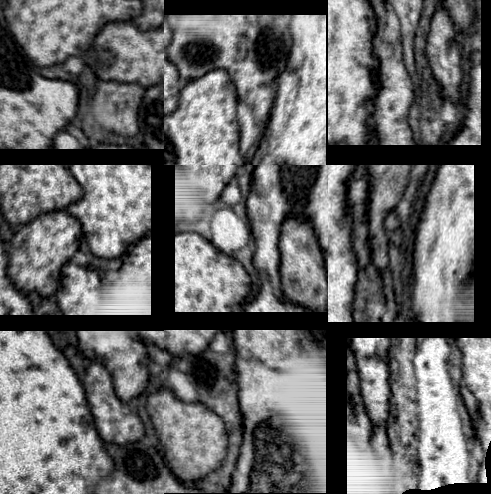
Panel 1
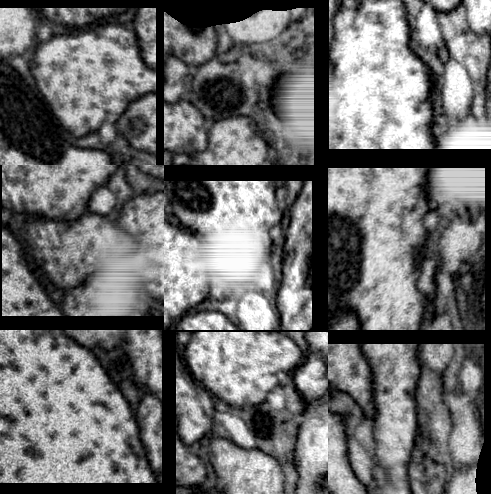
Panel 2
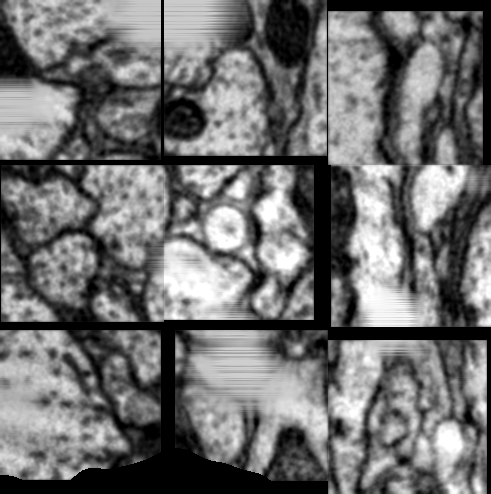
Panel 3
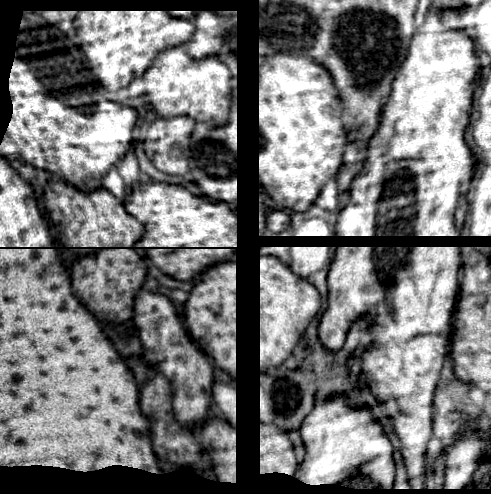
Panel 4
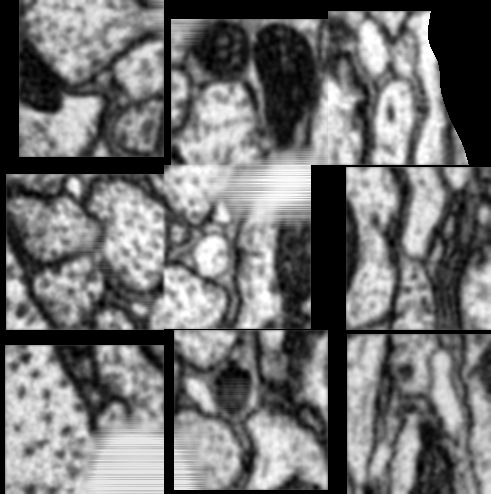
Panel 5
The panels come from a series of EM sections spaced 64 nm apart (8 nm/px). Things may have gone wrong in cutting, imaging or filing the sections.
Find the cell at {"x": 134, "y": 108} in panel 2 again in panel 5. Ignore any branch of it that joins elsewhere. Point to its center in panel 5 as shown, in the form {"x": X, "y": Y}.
{"x": 151, "y": 68}

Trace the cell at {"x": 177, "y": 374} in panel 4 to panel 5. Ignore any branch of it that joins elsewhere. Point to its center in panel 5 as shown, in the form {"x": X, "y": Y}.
{"x": 124, "y": 371}

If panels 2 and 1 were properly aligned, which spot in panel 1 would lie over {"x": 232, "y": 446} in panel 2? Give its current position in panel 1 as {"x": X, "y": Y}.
{"x": 171, "y": 404}

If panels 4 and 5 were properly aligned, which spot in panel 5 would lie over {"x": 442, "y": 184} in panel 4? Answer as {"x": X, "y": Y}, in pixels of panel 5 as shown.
{"x": 374, "y": 206}

